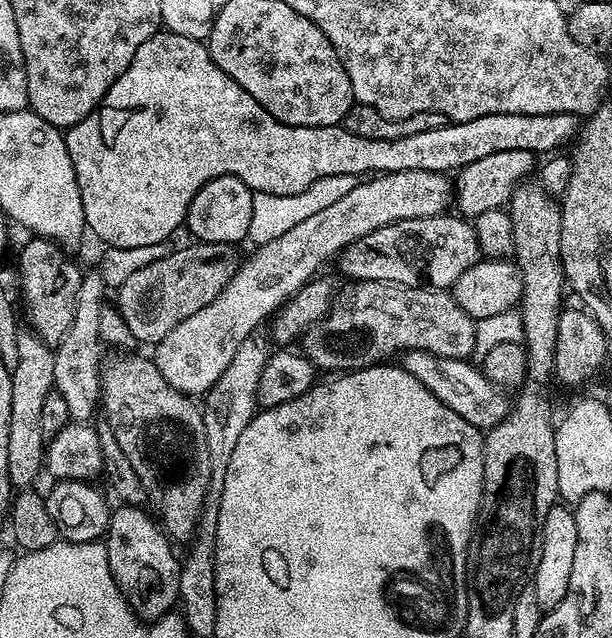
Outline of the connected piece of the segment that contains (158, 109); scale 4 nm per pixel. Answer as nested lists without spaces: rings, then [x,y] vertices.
[[[157,32],[134,52],[134,60],[130,60],[130,68],[110,84],[110,92],[97,106],[96,111],[90,116],[86,116],[78,124],[67,127],[66,148],[70,152],[70,164],[74,164],[74,172],[78,176],[78,192],[82,192],[82,212],[84,213],[84,225],[96,238],[104,241],[105,247],[114,248],[146,248],[146,244],[158,244],[159,242],[169,241],[176,229],[185,225],[190,208],[190,200],[200,189],[210,180],[218,176],[238,176],[242,184],[246,184],[257,194],[273,194],[274,196],[294,196],[298,192],[306,192],[314,180],[322,180],[326,176],[342,176],[343,174],[355,174],[357,176],[375,176],[377,174],[389,174],[390,172],[434,172],[435,174],[448,174],[449,172],[459,172],[465,166],[474,164],[474,160],[483,160],[485,156],[491,156],[493,152],[520,152],[529,150],[531,154],[537,156],[548,156],[559,146],[564,146],[573,141],[580,132],[582,125],[581,119],[574,114],[558,112],[557,114],[523,114],[522,112],[494,112],[490,116],[478,116],[478,120],[466,120],[465,122],[445,121],[444,125],[438,128],[430,128],[426,132],[414,132],[407,134],[405,138],[395,138],[387,142],[386,140],[366,140],[366,136],[354,136],[344,125],[338,126],[291,126],[282,124],[238,80],[226,76],[218,64],[210,56],[207,45],[201,39],[187,38],[178,36],[171,32]]]

